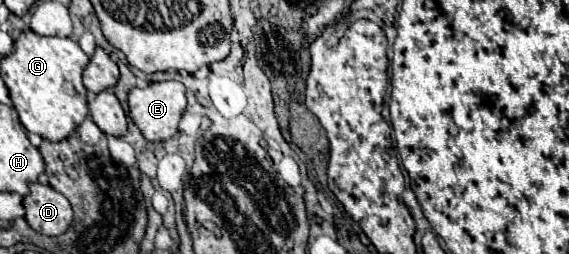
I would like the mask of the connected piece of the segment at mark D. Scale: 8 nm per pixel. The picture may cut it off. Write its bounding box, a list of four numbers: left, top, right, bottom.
[23,183,73,235]

